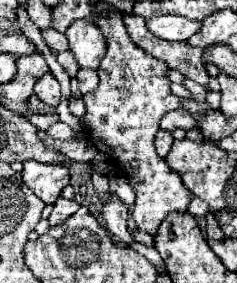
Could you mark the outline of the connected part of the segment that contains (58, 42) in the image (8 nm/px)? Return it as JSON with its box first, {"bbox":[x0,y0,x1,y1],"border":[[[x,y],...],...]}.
{"bbox":[42,28,68,54],"border":[[[54,28],[42,32],[42,38],[44,38],[44,42],[50,46],[50,50],[52,50],[54,54],[56,54],[56,52],[62,52],[62,50],[68,50],[68,40],[66,40],[66,36],[60,34],[60,32],[56,32]]]}

